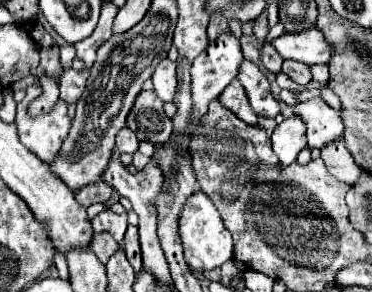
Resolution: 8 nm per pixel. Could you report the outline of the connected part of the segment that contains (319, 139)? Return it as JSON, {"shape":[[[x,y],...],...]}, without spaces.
{"shape":[[[311,99],[293,107],[307,125],[307,139],[311,149],[323,149],[333,141],[343,139],[343,119],[323,99]]]}

